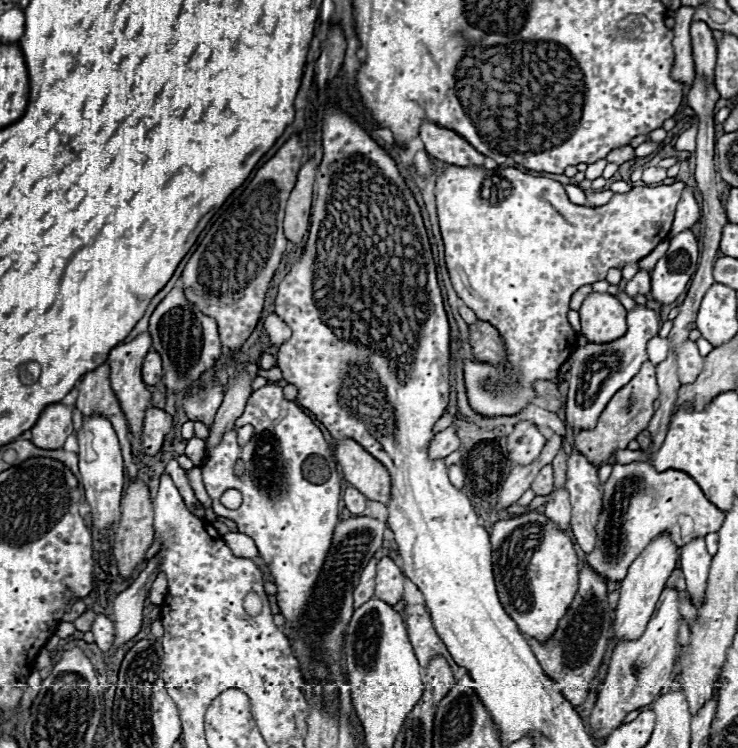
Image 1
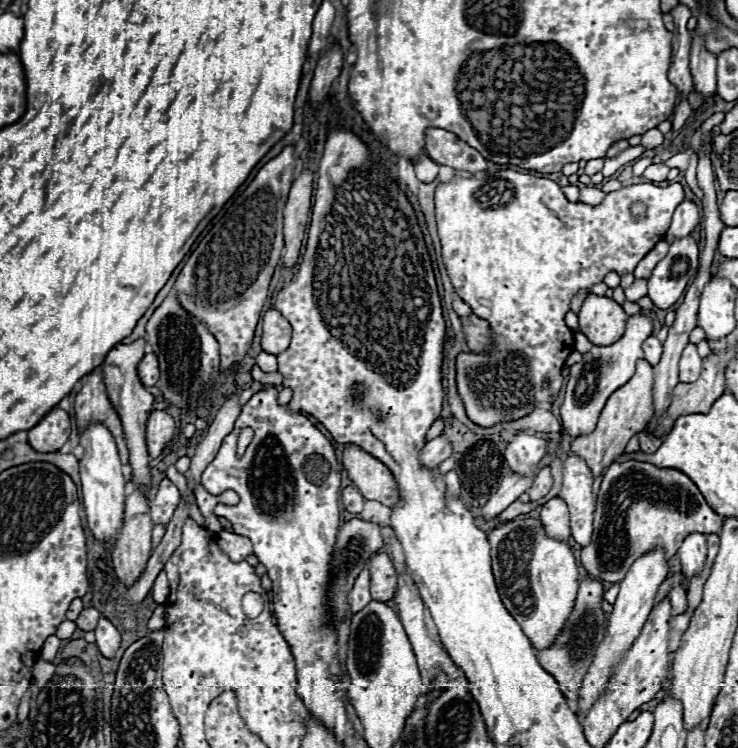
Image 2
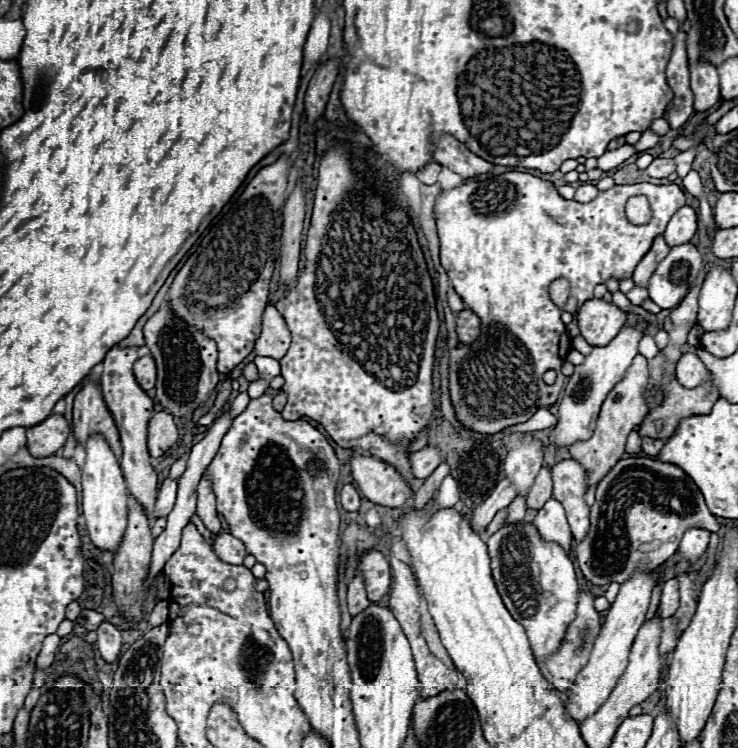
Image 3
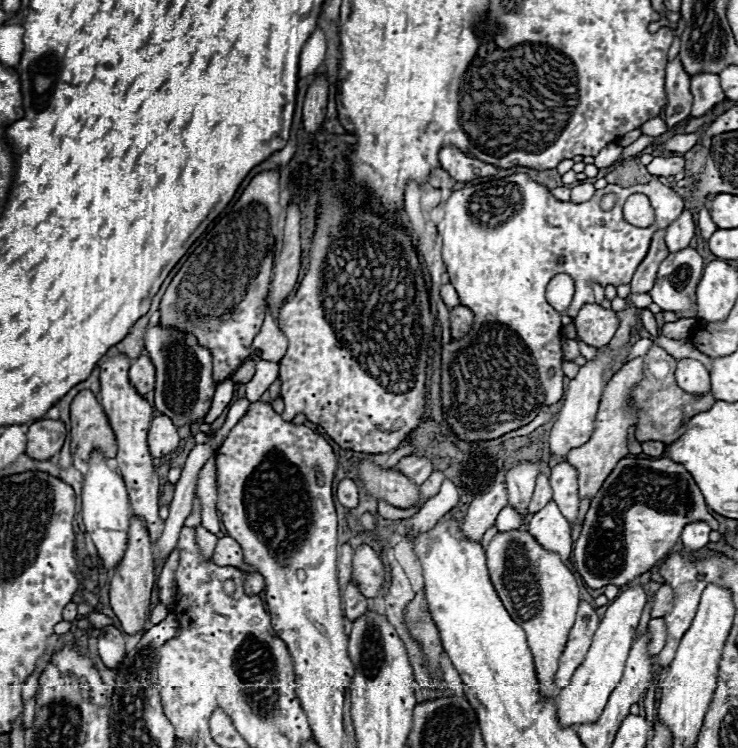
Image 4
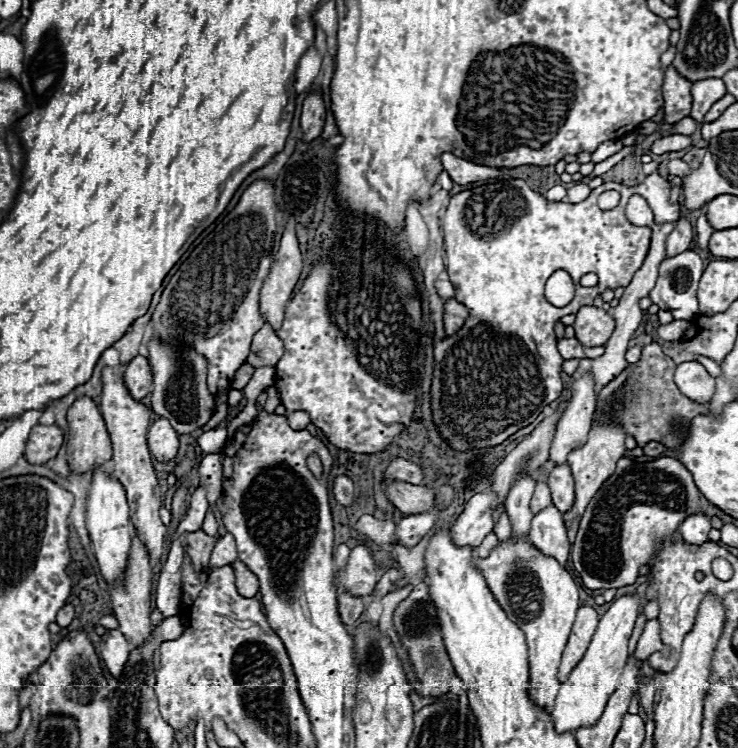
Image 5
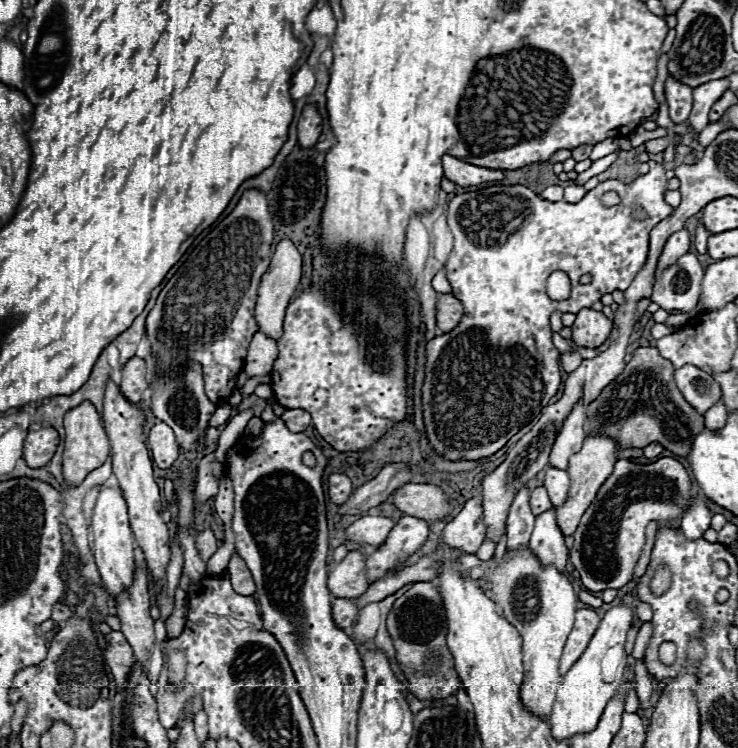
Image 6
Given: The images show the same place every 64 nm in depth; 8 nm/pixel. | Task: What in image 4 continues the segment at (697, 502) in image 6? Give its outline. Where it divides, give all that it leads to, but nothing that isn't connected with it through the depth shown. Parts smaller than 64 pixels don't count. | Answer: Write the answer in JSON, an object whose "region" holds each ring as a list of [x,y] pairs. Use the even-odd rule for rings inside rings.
{"region":[[[690,522],[682,530],[682,544],[690,552],[696,552],[696,550],[700,550],[700,548],[704,548],[708,544],[710,530],[712,528],[706,522]]]}

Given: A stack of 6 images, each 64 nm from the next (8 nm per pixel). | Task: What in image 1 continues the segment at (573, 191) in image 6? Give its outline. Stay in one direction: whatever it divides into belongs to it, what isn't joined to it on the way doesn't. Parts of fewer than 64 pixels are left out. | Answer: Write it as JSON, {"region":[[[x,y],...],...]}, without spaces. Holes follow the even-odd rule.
{"region":[[[586,190],[586,200],[590,202],[590,206],[602,206],[612,198],[614,192],[610,190]]]}

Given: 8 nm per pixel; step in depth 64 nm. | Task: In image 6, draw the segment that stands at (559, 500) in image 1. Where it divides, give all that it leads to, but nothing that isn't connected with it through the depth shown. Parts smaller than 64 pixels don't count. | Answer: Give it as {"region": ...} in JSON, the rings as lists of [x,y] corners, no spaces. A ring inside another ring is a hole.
{"region":[[[554,510],[536,516],[536,526],[530,538],[530,552],[544,564],[554,564],[558,570],[566,568],[568,548],[564,546],[564,534],[556,524]]]}

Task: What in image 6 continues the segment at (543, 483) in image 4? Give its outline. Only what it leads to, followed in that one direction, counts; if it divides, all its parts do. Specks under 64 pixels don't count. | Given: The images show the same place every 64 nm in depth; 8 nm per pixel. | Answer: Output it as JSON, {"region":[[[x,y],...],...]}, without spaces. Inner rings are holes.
{"region":[[[544,486],[532,490],[532,494],[530,494],[530,508],[532,508],[534,516],[538,516],[538,514],[542,514],[542,512],[546,512],[546,510],[552,508],[552,502],[550,502]]]}

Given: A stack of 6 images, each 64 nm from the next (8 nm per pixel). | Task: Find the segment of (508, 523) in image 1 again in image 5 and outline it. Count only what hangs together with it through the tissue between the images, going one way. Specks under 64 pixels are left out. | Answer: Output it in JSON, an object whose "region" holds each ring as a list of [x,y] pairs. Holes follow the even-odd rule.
{"region":[[[508,540],[498,544],[488,558],[474,558],[474,566],[484,576],[490,592],[508,618],[526,634],[530,668],[526,694],[538,708],[550,712],[560,688],[560,682],[556,680],[560,656],[580,606],[578,588],[572,576],[554,558],[548,558],[536,550],[528,540]]]}

